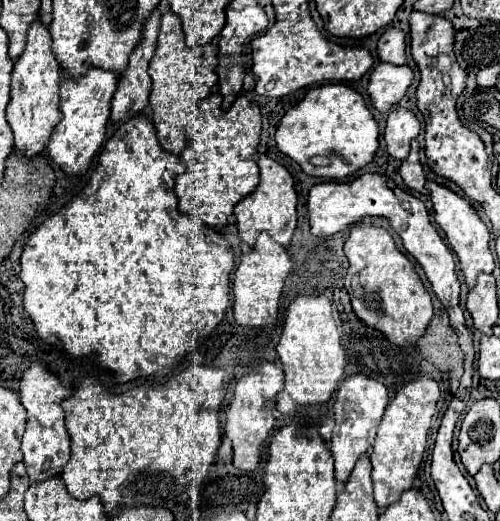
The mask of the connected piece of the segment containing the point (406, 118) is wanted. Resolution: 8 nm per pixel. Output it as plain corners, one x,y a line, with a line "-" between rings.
405,108
393,110
387,118
387,128
383,136
387,142
387,152
397,160
405,160
409,154
409,144
413,138
417,138
419,130
421,124
411,110

